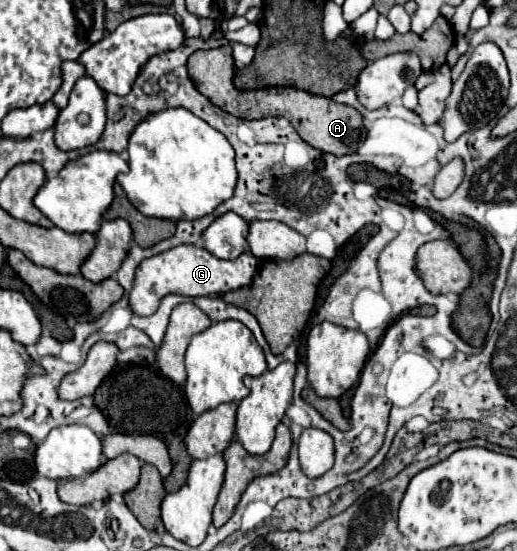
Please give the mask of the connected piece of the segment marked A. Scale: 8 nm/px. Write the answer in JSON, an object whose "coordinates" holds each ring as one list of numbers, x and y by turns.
{"coordinates":[[221,46,215,50,197,50,189,58,189,76,195,82,197,90,205,94,215,106,221,110,245,118,245,120,259,120,267,116,283,116,287,118,293,128,299,132,299,136,311,144,313,148,319,148,323,152,343,156,357,150,357,146,365,140,365,128,361,114,347,106,333,102,325,96,315,96,299,88,263,88,263,90,239,90,233,86,235,76,235,62,231,54,231,46]]}

